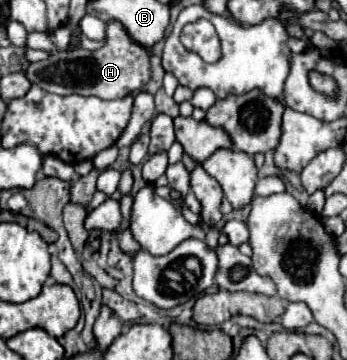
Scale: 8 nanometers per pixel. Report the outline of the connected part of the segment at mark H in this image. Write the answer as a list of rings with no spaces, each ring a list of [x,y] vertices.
[[[110,21],[106,27],[106,43],[96,51],[76,49],[76,51],[60,51],[50,55],[44,61],[30,63],[24,71],[26,79],[44,91],[58,93],[58,95],[94,95],[100,99],[118,99],[124,95],[132,95],[140,91],[152,75],[150,69],[150,55],[148,51],[138,45],[126,29],[118,21]]]

